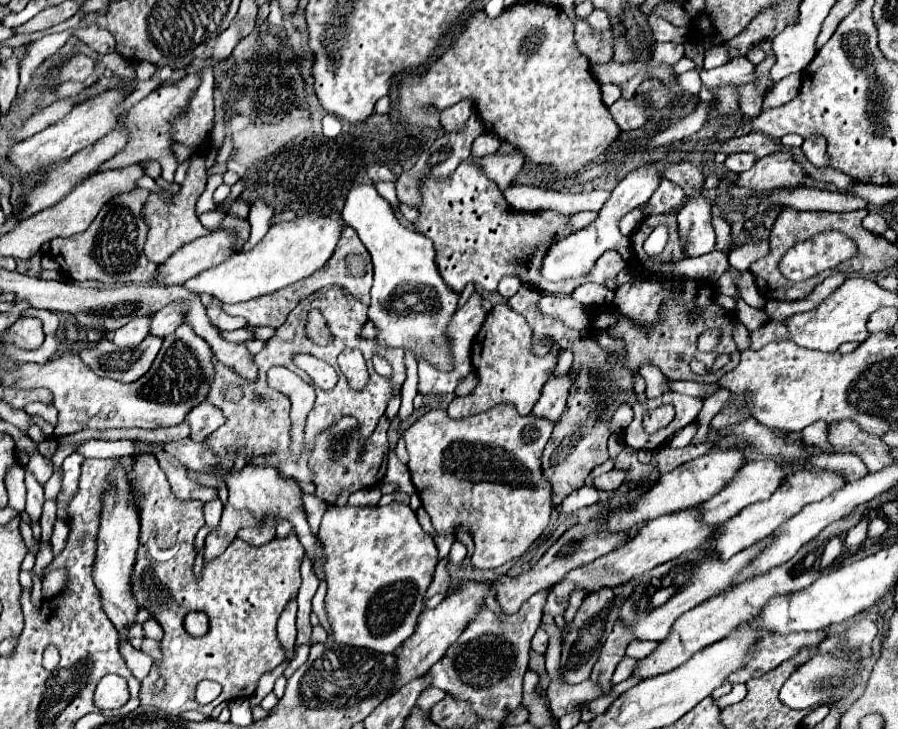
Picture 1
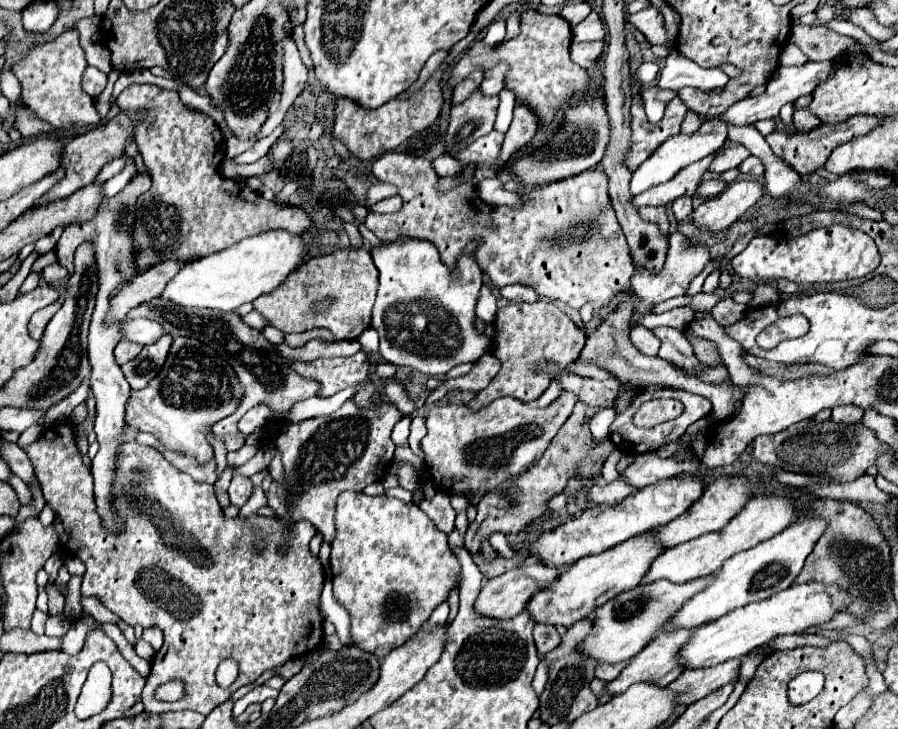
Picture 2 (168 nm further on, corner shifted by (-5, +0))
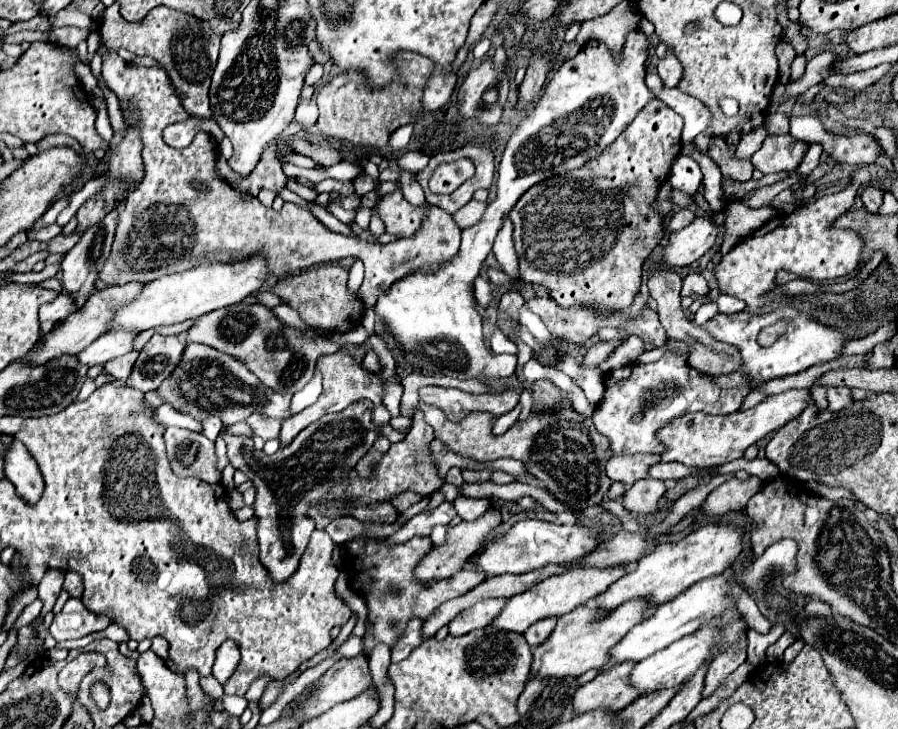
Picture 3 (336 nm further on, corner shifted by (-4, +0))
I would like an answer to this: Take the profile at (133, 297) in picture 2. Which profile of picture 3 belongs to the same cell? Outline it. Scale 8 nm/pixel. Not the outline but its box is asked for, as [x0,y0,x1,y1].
[30,283,142,365]

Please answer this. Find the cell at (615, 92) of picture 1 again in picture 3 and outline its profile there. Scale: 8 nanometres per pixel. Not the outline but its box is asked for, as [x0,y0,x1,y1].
[645,73,712,143]

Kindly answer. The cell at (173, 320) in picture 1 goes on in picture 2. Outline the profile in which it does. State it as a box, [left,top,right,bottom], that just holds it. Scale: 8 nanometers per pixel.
[123,319,163,345]

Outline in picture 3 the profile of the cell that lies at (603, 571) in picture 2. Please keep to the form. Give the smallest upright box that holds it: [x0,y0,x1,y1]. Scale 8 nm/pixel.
[488,567,626,633]

